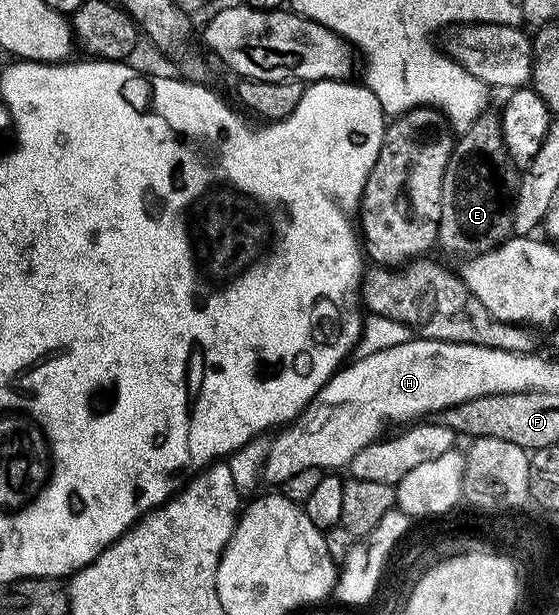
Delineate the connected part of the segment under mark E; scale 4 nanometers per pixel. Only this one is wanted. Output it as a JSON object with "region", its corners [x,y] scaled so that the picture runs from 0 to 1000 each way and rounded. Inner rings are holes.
{"region":[[[893,180],[864,182],[834,213],[821,216],[819,226],[809,236],[805,263],[791,289],[785,402],[794,402],[801,410],[818,410],[823,420],[835,420],[875,410],[878,403],[889,403],[911,389],[919,377],[916,363],[923,317],[930,307],[930,288],[927,270],[912,257],[905,231],[898,224]]]}

